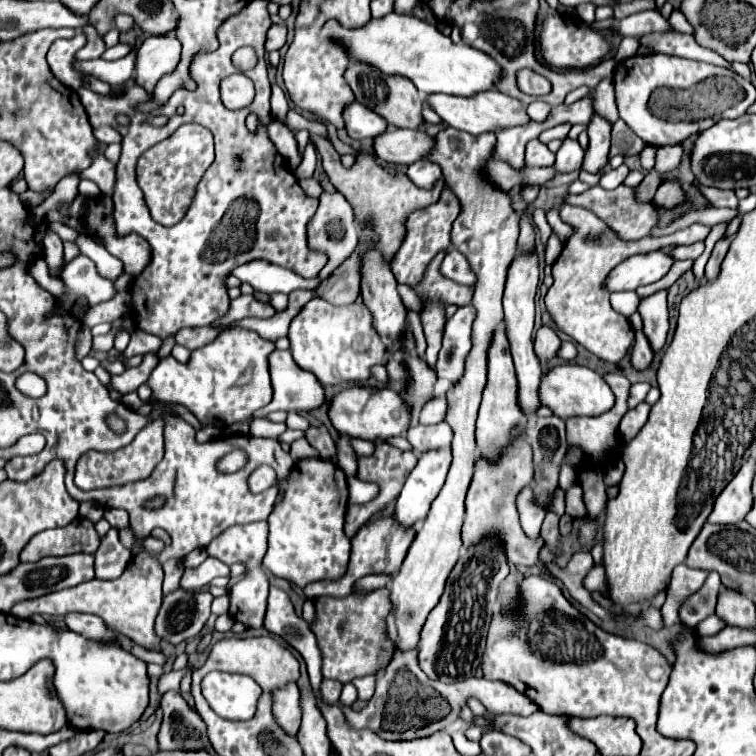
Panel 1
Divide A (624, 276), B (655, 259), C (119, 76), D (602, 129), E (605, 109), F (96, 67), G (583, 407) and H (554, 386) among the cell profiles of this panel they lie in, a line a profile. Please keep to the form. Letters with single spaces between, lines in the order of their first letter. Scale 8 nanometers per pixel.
A B
C F
D
E
G H

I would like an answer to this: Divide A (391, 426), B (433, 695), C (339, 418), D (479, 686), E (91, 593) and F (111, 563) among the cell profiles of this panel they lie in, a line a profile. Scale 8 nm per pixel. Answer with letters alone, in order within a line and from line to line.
A C
B D
E
F

